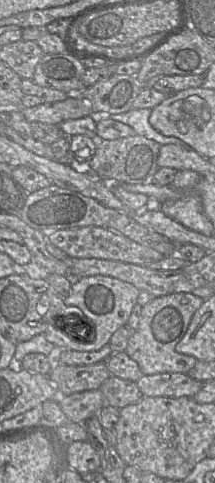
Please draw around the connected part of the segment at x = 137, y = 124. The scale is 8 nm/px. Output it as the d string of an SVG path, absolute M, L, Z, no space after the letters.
M132 108L131 110L124 113L113 114L110 116L110 118L130 126L136 134L144 136L147 139L154 140L160 145L177 144L183 146L184 148L190 148L190 146L188 146L179 138L165 136L155 130L149 122L151 111L152 109L148 108Z

